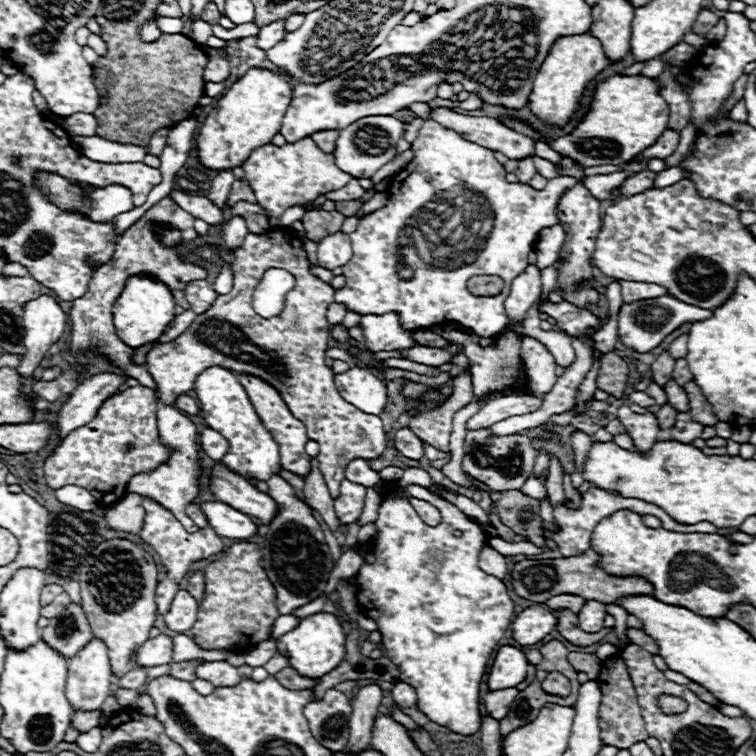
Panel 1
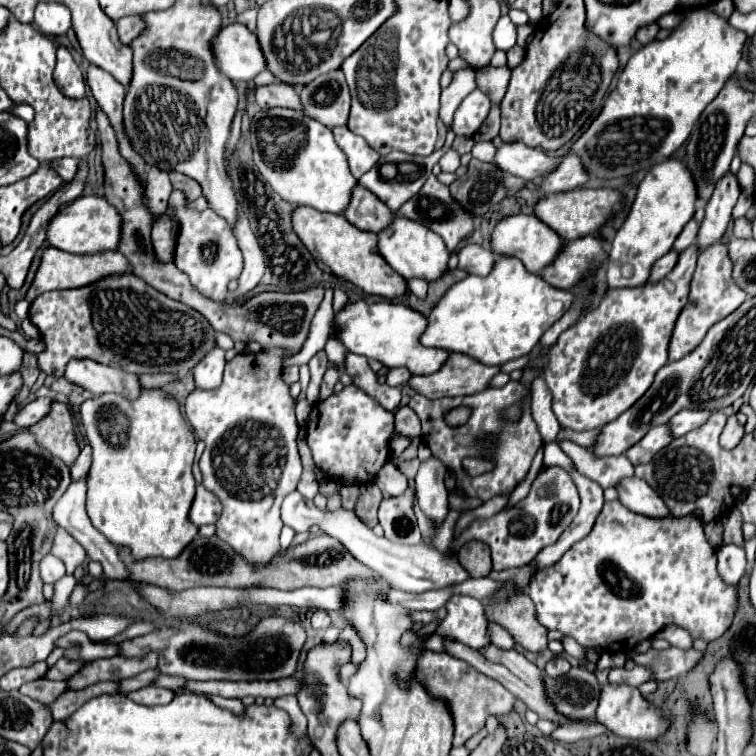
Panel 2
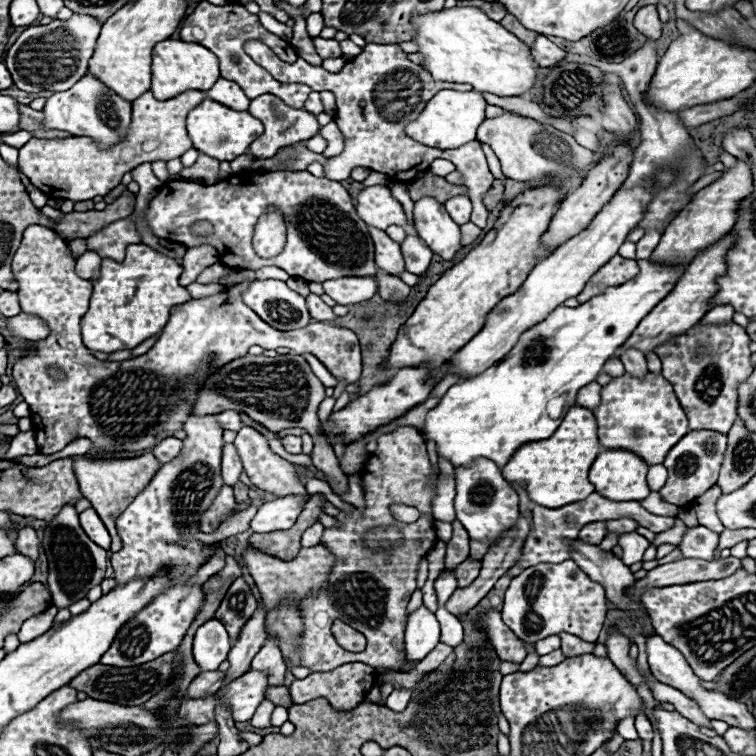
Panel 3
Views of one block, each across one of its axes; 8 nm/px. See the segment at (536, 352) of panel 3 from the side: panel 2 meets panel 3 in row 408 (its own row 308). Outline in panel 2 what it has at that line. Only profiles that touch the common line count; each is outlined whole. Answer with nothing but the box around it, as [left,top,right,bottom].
[420,256,572,366]

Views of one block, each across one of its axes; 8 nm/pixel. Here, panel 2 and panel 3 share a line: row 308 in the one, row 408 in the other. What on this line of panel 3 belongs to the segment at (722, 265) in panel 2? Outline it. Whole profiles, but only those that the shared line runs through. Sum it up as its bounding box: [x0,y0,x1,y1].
[654,322,752,434]

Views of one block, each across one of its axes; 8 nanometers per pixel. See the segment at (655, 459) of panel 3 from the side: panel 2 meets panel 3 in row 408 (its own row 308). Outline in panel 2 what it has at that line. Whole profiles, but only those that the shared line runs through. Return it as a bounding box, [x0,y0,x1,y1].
[544,246,698,432]

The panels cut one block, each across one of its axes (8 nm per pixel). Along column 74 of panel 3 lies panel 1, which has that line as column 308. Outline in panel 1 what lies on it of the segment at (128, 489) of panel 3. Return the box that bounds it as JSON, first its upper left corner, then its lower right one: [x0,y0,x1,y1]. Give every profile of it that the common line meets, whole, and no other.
[238,374,310,478]

